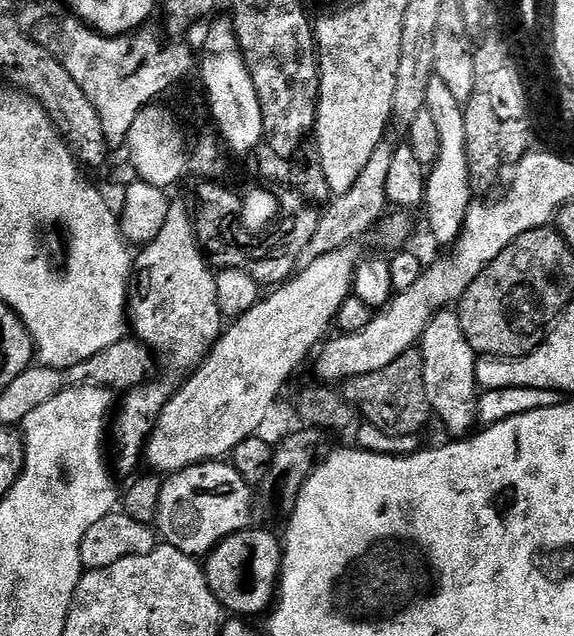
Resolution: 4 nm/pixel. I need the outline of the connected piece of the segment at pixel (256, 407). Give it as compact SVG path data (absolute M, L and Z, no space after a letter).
M349 248L336 250L327 256L319 256L319 260L304 263L288 281L274 289L277 290L274 294L266 293L244 316L230 325L233 326L230 330L228 327L222 333L213 345L213 351L182 381L186 381L182 386L178 385L174 389L169 403L162 408L143 451L144 461L149 461L150 471L168 476L188 466L196 466L199 462L224 459L232 455L233 449L241 441L260 431L269 409L276 404L281 394L281 385L292 376L309 353L312 355L318 349L319 343L330 333L329 326L331 330L340 306L345 298L350 297L355 267L351 251Z

